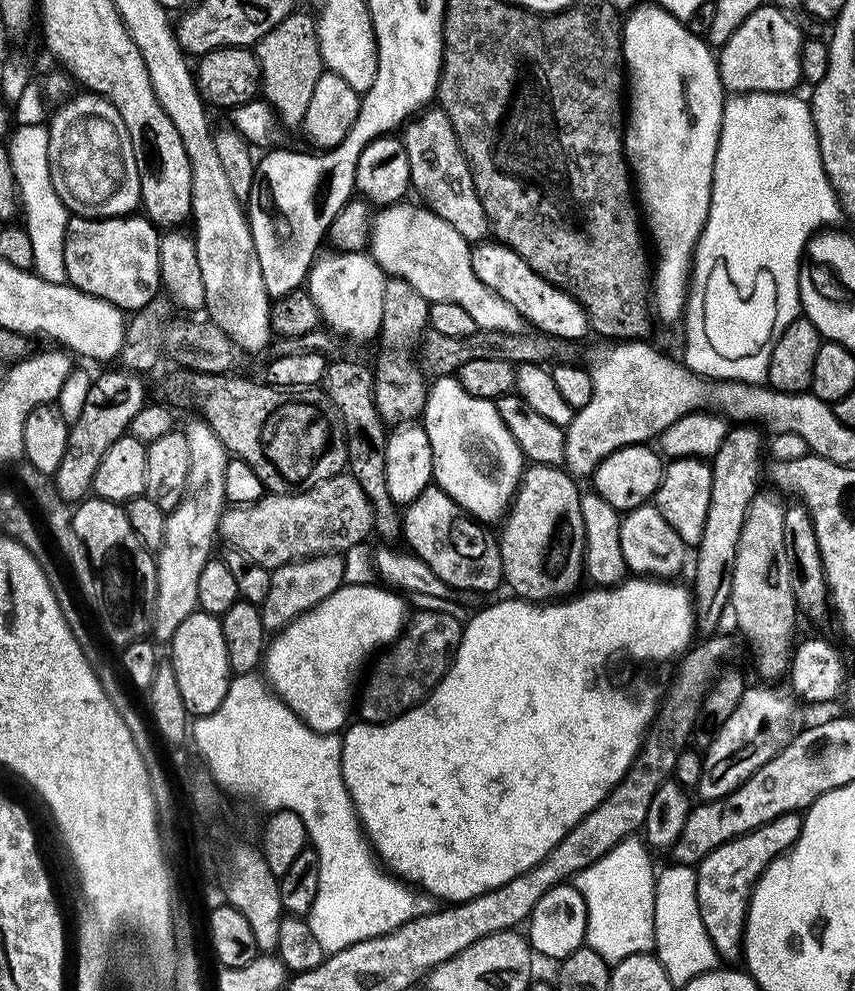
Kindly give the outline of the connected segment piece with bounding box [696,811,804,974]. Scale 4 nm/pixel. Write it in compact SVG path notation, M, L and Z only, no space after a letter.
M784 813L765 825L758 826L758 830L750 830L750 834L742 834L722 846L718 846L706 858L701 860L696 868L698 886L698 918L702 918L702 930L706 930L706 938L710 938L710 950L714 950L714 958L719 967L728 972L747 973L750 968L750 939L751 922L754 918L754 905L758 899L759 892L756 882L760 875L767 870L772 860L783 856L798 838L804 821L801 813Z

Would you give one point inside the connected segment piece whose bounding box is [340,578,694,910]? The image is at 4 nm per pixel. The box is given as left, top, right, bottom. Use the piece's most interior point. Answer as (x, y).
(546, 706)

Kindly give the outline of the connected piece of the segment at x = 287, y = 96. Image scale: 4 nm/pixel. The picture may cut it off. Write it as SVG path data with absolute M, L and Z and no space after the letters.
M293 12L259 40L254 45L254 51L259 62L263 99L274 109L283 127L299 127L304 121L316 82L324 71L313 15Z

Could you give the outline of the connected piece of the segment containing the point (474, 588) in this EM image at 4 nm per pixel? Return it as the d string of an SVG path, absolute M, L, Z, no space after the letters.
M437 486L422 490L402 512L402 536L408 539L407 547L422 558L442 582L460 592L492 592L501 587L504 571L500 545L497 537L487 530Z

